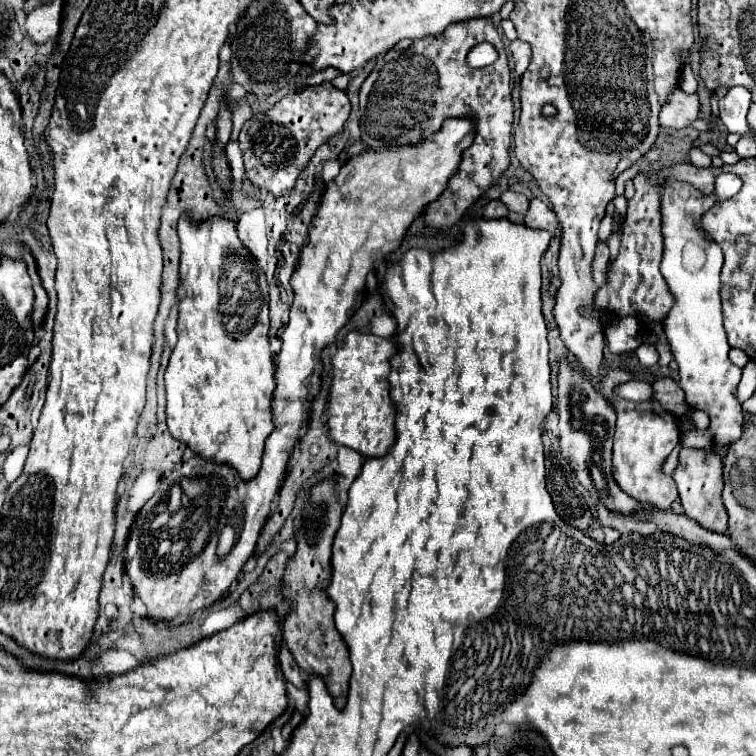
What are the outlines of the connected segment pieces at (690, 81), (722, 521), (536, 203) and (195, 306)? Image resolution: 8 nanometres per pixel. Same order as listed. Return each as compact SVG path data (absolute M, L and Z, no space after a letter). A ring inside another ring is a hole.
M684 66L680 74L682 74L682 76L680 76L680 88L682 88L684 92L696 92L698 80L696 80L696 74L692 72L692 68L690 68L690 66Z
M682 447L679 452L679 462L674 472L674 482L678 486L678 494L684 506L684 512L700 522L700 526L712 532L726 532L728 528L728 514L722 504L722 460L714 452L704 452L696 448Z
M540 198L530 200L530 210L526 212L526 222L528 228L542 228L548 230L552 236L560 236L560 222L554 214L554 210L544 204Z
M182 214L178 220L178 236L180 236L180 286L184 290L184 298L178 302L178 344L172 350L170 364L166 368L166 420L170 434L182 442L186 442L190 448L194 448L196 454L202 454L204 458L216 460L216 462L226 462L234 466L242 478L254 478L256 472L260 470L260 458L264 452L264 440L272 434L274 422L272 422L272 392L274 392L274 354L270 352L270 340L268 340L268 304L270 304L270 284L266 280L266 274L252 262L252 256L248 248L242 244L236 232L236 222L230 218L222 216L210 216L206 220L192 220L188 214Z

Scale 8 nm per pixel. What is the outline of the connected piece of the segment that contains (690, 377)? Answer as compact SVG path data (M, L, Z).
M721 173L715 181L714 194L704 196L686 182L666 182L662 192L662 232L664 232L664 258L660 264L670 292L676 298L674 308L666 316L664 332L668 336L674 360L678 362L680 388L686 394L686 402L704 410L710 416L710 434L714 446L728 446L742 434L744 410L736 398L736 388L742 370L728 358L728 340L722 326L722 300L720 300L720 268L722 250L712 242L704 230L700 230L702 214L720 200L728 200L742 187L739 176Z

